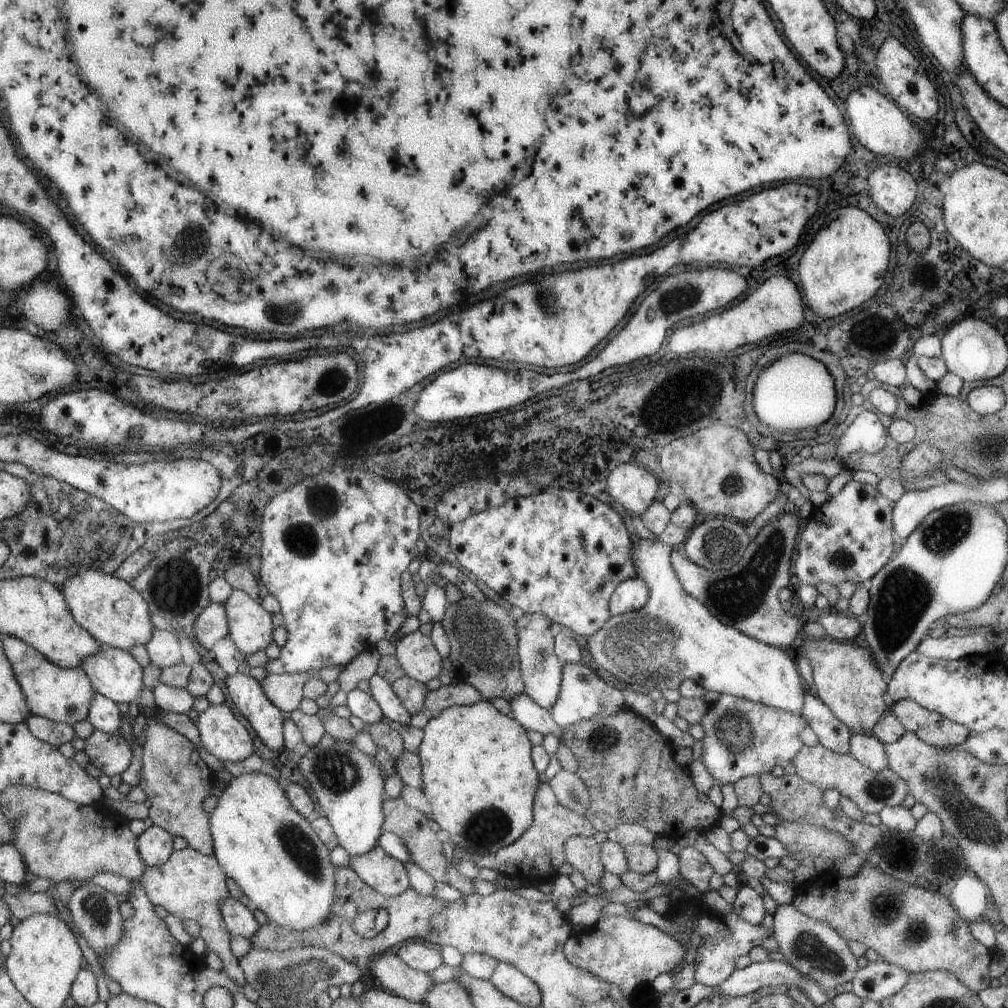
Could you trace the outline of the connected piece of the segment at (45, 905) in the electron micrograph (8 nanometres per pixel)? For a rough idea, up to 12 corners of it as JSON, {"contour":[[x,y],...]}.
{"contour":[[24,891],[1,897],[19,921],[30,915],[58,917],[54,898]]}

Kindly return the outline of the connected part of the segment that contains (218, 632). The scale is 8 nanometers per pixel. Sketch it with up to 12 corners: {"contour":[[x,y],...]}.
{"contour":[[208,605],[193,624],[193,635],[208,651],[228,636],[225,608]]}

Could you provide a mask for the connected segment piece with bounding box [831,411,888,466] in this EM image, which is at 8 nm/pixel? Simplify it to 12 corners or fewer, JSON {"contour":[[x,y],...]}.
{"contour":[[861,411],[839,436],[835,458],[884,448],[886,428]]}

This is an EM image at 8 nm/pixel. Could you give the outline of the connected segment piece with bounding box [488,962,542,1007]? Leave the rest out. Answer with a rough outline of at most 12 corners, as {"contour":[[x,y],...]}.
{"contour":[[498,962],[488,981],[525,1007],[541,1005],[539,988]]}

